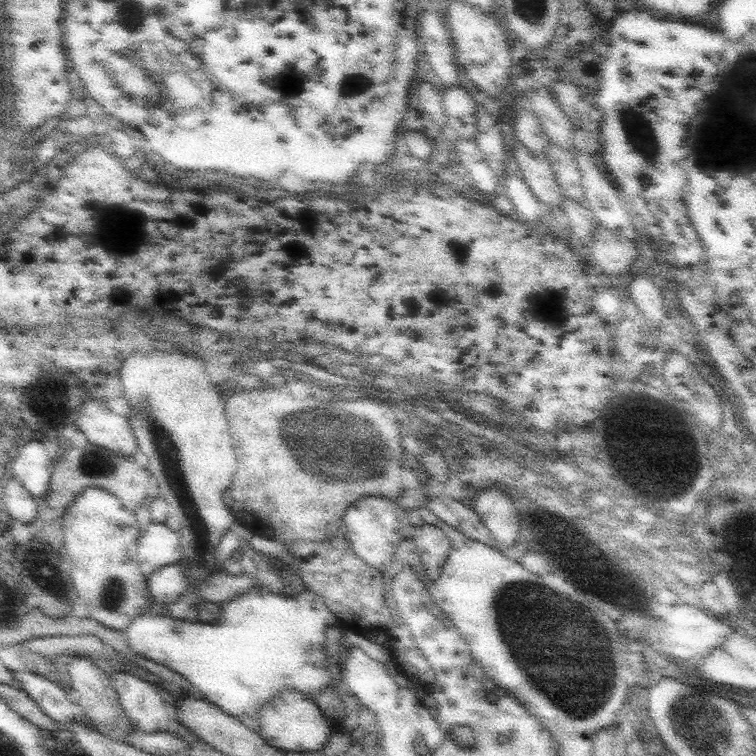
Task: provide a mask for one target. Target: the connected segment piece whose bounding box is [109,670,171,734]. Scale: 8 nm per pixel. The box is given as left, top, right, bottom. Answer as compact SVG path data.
M115 670L115 674L109 678L133 726L149 734L171 730L171 710L161 700L155 686L121 670Z

